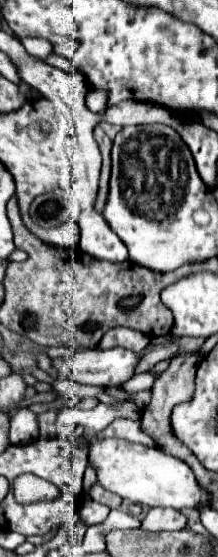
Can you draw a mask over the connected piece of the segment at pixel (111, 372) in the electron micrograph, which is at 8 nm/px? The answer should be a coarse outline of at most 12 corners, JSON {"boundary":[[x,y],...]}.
{"boundary":[[123,348],[77,350],[53,358],[61,378],[119,386],[141,354]]}

